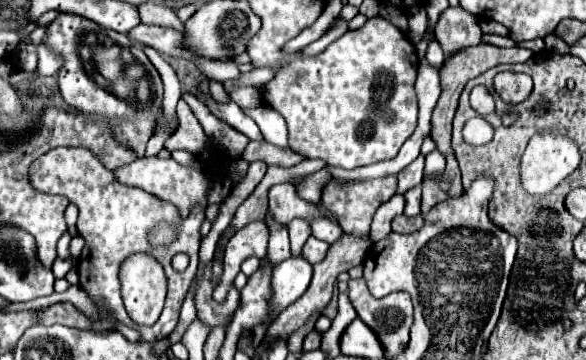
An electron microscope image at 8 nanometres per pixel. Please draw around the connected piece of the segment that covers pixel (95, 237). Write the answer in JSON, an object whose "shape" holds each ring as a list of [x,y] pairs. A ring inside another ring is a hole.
{"shape":[[[55,148],[49,150],[47,154],[43,154],[41,158],[37,158],[31,168],[29,168],[29,182],[35,190],[41,190],[45,194],[63,194],[67,196],[73,204],[77,204],[79,208],[79,220],[77,220],[77,230],[79,236],[83,236],[85,240],[85,248],[83,254],[79,256],[77,262],[77,272],[79,272],[79,280],[81,280],[81,288],[95,300],[95,304],[99,304],[101,300],[109,304],[111,312],[115,314],[115,318],[119,322],[123,322],[125,326],[135,326],[135,322],[131,322],[131,318],[125,312],[123,306],[123,298],[121,298],[121,282],[119,282],[119,268],[121,262],[137,252],[147,252],[151,254],[165,270],[167,274],[167,302],[165,308],[161,312],[161,318],[149,326],[149,328],[137,328],[137,332],[141,334],[143,342],[155,342],[161,340],[165,336],[169,336],[179,320],[179,308],[191,288],[191,282],[195,278],[197,272],[197,264],[199,264],[199,244],[201,244],[201,224],[205,220],[205,208],[203,206],[195,206],[191,208],[191,214],[181,220],[177,206],[173,206],[171,202],[159,200],[157,196],[141,190],[141,188],[131,188],[131,186],[119,186],[119,182],[115,182],[113,174],[101,164],[97,162],[97,158],[85,150],[85,148]],[[159,222],[169,222],[181,228],[179,238],[169,244],[169,246],[151,246],[147,240],[147,232],[157,226]],[[177,252],[185,252],[189,256],[189,266],[183,272],[175,272],[171,268],[171,258]]]}

